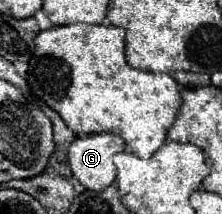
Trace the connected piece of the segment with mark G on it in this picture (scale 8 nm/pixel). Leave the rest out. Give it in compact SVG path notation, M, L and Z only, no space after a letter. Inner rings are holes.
M91 134L77 138L69 146L69 164L73 176L89 190L101 192L117 178L113 156L125 150L125 140L119 134Z

